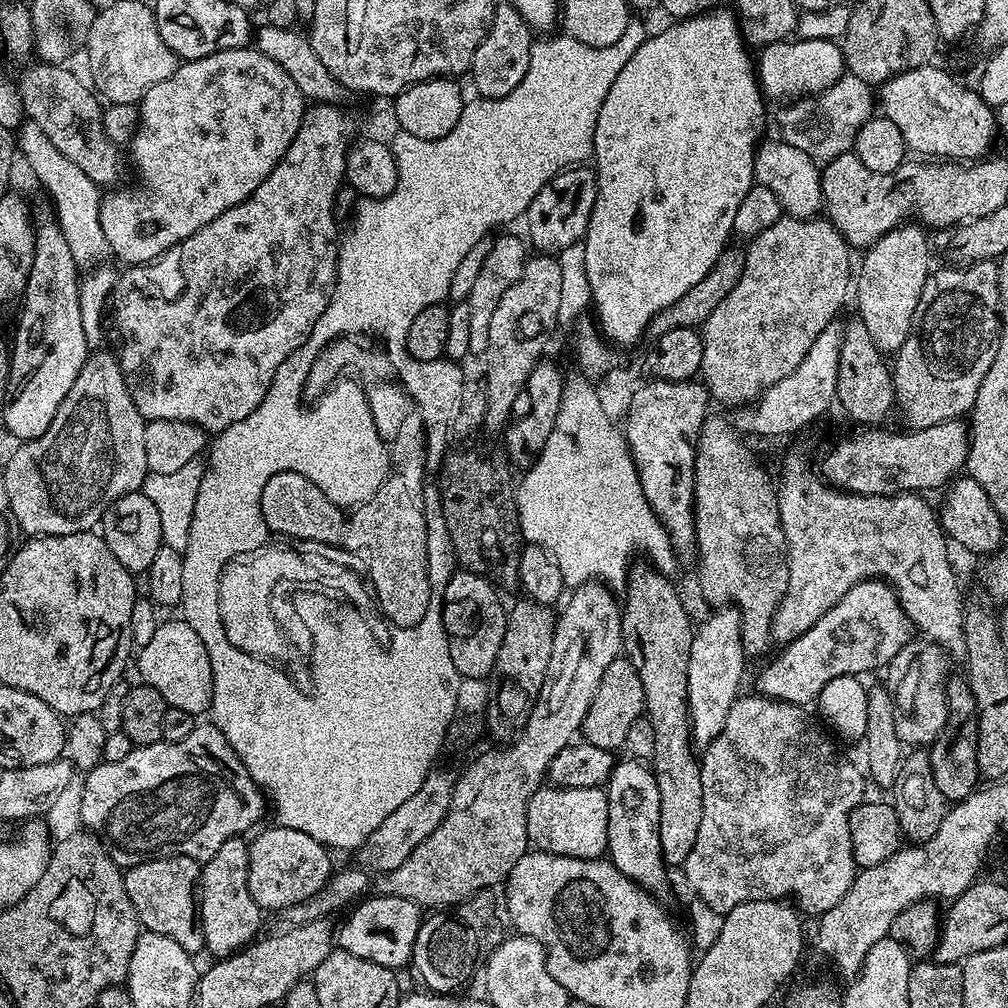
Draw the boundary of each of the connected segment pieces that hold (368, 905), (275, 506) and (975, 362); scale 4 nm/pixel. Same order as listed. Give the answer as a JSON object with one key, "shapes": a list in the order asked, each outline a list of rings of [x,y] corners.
{"shapes":[[[[372,894],[361,899],[348,914],[344,925],[338,928],[338,944],[343,951],[397,970],[403,969],[403,964],[407,965],[411,961],[422,919],[420,905],[406,898]]],[[[297,472],[274,474],[274,478],[266,482],[266,498],[268,501],[264,504],[264,508],[278,534],[286,534],[294,542],[309,540],[319,544],[335,544],[337,548],[344,548],[347,552],[351,550],[350,538],[346,538],[348,516],[340,510],[316,512],[318,493],[314,482],[310,482],[310,478]]],[[[979,260],[977,264],[967,266],[947,266],[940,268],[929,275],[926,286],[922,290],[922,298],[918,298],[918,310],[914,310],[914,322],[910,326],[910,334],[899,352],[895,353],[894,367],[892,368],[892,385],[896,387],[895,407],[904,415],[909,429],[915,430],[941,424],[947,420],[958,420],[971,413],[974,402],[978,398],[978,386],[982,386],[982,378],[986,378],[986,370],[990,370],[990,362],[994,362],[994,354],[998,350],[1000,341],[1000,269],[991,260]]]]}

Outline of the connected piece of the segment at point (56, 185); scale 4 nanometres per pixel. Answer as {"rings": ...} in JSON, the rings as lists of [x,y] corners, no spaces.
{"rings":[[[27,119],[23,123],[20,130],[17,129],[16,132],[17,149],[26,156],[26,160],[38,178],[39,185],[52,198],[60,229],[70,242],[70,250],[77,264],[92,266],[103,261],[100,259],[106,256],[108,243],[106,234],[102,234],[100,206],[104,196],[101,187],[54,146],[37,122]]]}

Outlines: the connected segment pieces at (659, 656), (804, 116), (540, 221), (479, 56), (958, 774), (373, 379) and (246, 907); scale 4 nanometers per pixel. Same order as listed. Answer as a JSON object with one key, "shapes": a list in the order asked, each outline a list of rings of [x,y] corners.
{"shapes":[[[[633,563],[628,574],[626,591],[623,593],[623,595],[625,594],[624,600],[622,596],[620,639],[622,641],[623,655],[632,663],[634,670],[638,670],[638,678],[642,678],[644,711],[646,713],[646,718],[650,722],[650,726],[654,726],[654,754],[650,761],[650,768],[656,775],[658,797],[661,798],[661,814],[658,817],[658,833],[661,839],[662,854],[664,855],[664,861],[668,866],[674,866],[674,864],[676,864],[676,866],[682,866],[686,862],[686,858],[690,858],[690,850],[694,850],[694,842],[698,839],[698,826],[702,826],[702,806],[704,805],[704,774],[701,761],[699,759],[696,761],[697,749],[692,742],[692,727],[690,726],[690,718],[688,717],[688,683],[686,682],[686,674],[690,670],[690,642],[692,641],[692,634],[694,631],[694,620],[692,624],[691,618],[688,617],[687,610],[684,609],[683,602],[680,601],[679,594],[676,593],[675,586],[668,581],[669,577],[655,567],[649,566],[647,563],[644,564]]],[[[848,72],[826,90],[795,99],[784,107],[778,116],[781,140],[825,164],[853,149],[858,130],[873,115],[874,92],[871,85]]],[[[573,166],[564,169],[564,171],[558,173],[558,175],[553,178],[550,182],[546,182],[546,186],[542,186],[542,190],[538,190],[538,194],[534,198],[534,202],[530,202],[526,213],[526,221],[528,220],[528,236],[527,239],[530,241],[532,239],[532,244],[536,247],[535,251],[540,254],[559,254],[564,251],[572,243],[578,243],[584,239],[584,231],[588,229],[588,223],[590,222],[590,214],[594,210],[594,202],[596,201],[596,173],[591,167],[584,168],[588,166]]],[[[509,2],[497,3],[494,18],[490,22],[490,30],[486,38],[482,38],[478,50],[474,50],[470,77],[472,76],[472,84],[476,87],[475,95],[493,100],[510,94],[510,90],[514,90],[514,86],[518,86],[518,82],[526,78],[533,43],[533,29],[529,27],[515,6]]],[[[967,682],[949,683],[946,690],[948,699],[948,724],[940,731],[940,737],[933,740],[927,749],[930,766],[934,774],[934,782],[938,782],[938,790],[942,790],[945,801],[965,800],[978,787],[976,779],[982,776],[976,761],[976,733],[973,720],[976,714],[976,695],[970,690]]],[[[341,338],[334,340],[332,343],[318,353],[316,361],[310,366],[310,374],[304,383],[304,396],[310,398],[319,397],[328,391],[333,384],[337,383],[338,377],[347,368],[353,368],[360,377],[359,383],[362,385],[365,396],[368,397],[368,405],[374,418],[374,426],[379,430],[381,436],[387,432],[392,432],[396,424],[406,422],[410,419],[411,408],[414,404],[408,401],[408,396],[395,384],[394,381],[388,380],[392,376],[392,364],[380,352],[371,352],[368,348],[363,348],[360,344],[355,344],[355,339]]],[[[235,836],[226,842],[222,842],[222,846],[214,854],[214,858],[203,861],[200,869],[200,879],[198,881],[198,907],[200,910],[200,925],[202,926],[202,934],[204,935],[204,947],[210,953],[213,952],[213,957],[223,958],[231,956],[233,952],[239,952],[242,948],[247,948],[257,939],[258,933],[256,931],[260,928],[260,916],[262,916],[262,909],[254,902],[254,898],[250,894],[250,886],[248,885],[248,846],[247,839]]]]}

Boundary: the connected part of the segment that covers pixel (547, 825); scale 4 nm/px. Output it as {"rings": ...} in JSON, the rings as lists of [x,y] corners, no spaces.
{"rings":[[[540,787],[528,803],[526,830],[529,841],[541,852],[583,860],[601,859],[608,851],[605,789]]]}

